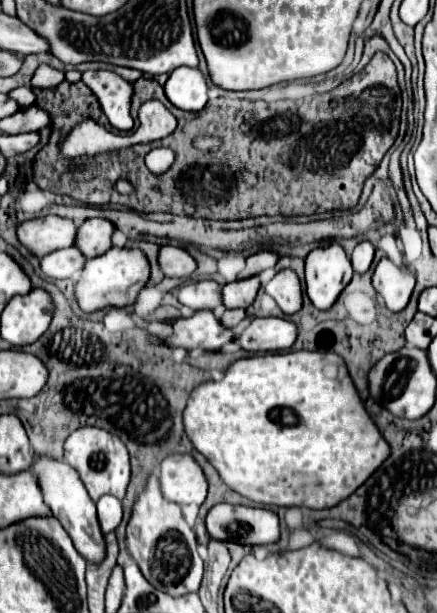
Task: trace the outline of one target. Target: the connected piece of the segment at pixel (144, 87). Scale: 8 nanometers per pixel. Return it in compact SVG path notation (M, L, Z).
M140 77L138 81L132 83L132 87L134 87L134 97L132 97L134 107L138 107L142 101L148 101L148 99L158 99L158 101L166 103L164 95L158 95L158 81L156 79Z

